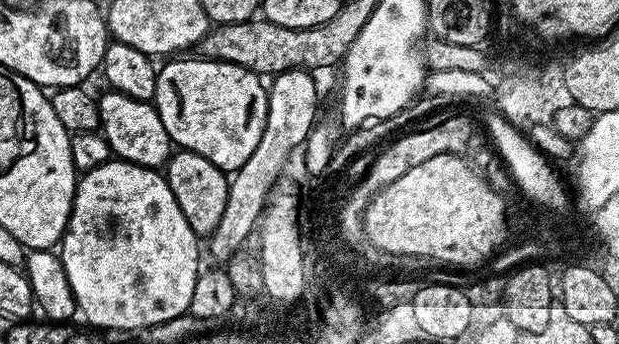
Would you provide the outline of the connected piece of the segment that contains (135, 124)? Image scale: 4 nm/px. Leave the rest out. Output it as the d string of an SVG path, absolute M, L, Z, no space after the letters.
M115 91L105 92L105 97L99 98L100 107L100 129L103 132L106 143L119 160L129 161L135 165L141 165L147 169L159 170L167 166L168 158L174 152L174 146L170 135L166 135L166 127L162 127L162 119L158 115L155 104L152 101L139 101L130 99L130 95L122 95Z

